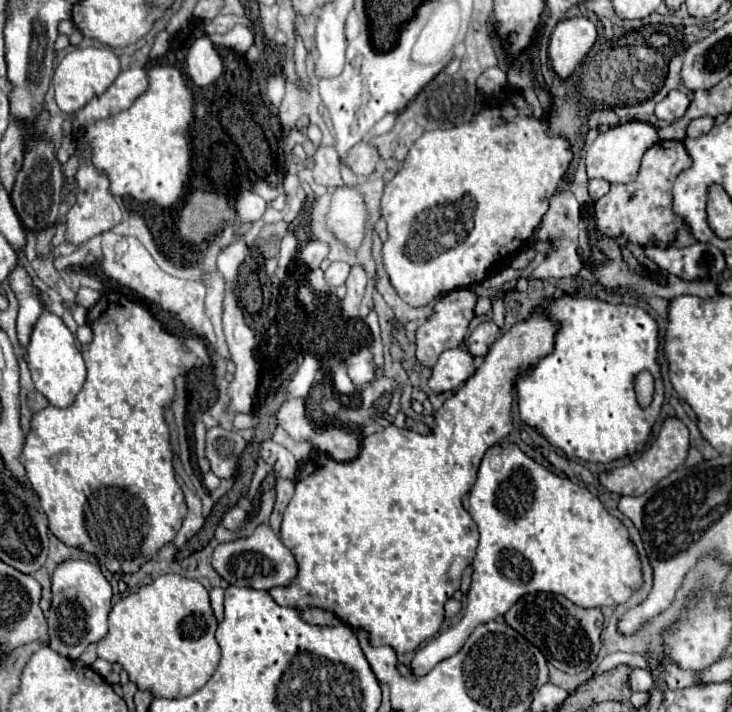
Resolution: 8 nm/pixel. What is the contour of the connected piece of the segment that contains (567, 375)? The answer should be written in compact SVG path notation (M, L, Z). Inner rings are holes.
M563 296L553 300L549 306L551 318L561 322L561 330L555 336L555 350L543 358L529 376L517 380L517 400L521 400L521 420L545 436L545 440L563 450L569 458L579 458L585 462L613 462L627 454L641 452L649 440L651 428L659 416L663 404L663 382L657 366L657 324L655 320L635 305L613 306L603 300L591 298L581 300L575 296ZM639 372L651 372L655 378L653 402L647 408L637 404L635 396L635 376Z

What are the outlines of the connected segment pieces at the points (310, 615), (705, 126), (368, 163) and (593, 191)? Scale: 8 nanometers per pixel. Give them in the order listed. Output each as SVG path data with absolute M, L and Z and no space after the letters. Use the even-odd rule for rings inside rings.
M301 608L299 616L305 622L317 624L317 626L339 626L341 624L341 620L333 612L327 612L323 608Z
M701 116L701 118L695 118L695 120L691 120L691 122L687 124L685 134L687 134L687 138L699 138L699 136L707 134L707 132L711 130L711 126L713 126L713 118Z
M359 142L355 144L347 156L345 156L345 164L357 174L357 176L369 176L371 172L375 172L379 160L379 152L375 146L371 146L369 142Z
M589 180L589 194L593 200L599 200L601 196L605 196L609 192L609 182L605 180Z

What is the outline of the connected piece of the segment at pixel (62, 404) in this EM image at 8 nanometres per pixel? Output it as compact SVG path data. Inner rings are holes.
M45 310L31 334L27 348L27 364L33 376L35 388L57 408L69 408L85 382L85 364L81 352L75 348L75 336L67 330L63 320Z

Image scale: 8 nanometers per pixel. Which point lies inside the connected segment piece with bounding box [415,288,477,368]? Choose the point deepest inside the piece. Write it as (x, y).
(447, 327)

